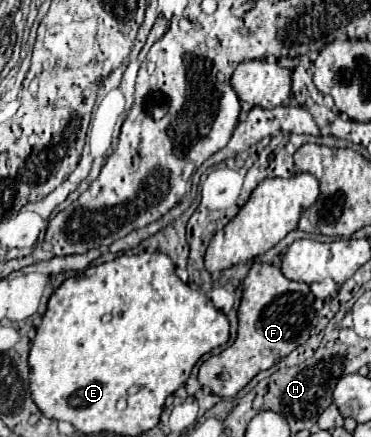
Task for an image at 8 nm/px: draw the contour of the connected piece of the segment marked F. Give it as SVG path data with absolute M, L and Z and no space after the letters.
M255 261L243 281L243 297L239 305L239 329L233 345L217 355L211 355L199 367L199 383L209 387L213 395L233 397L241 391L257 373L273 367L285 359L293 349L309 339L313 327L313 293L309 285L287 279L279 267Z

